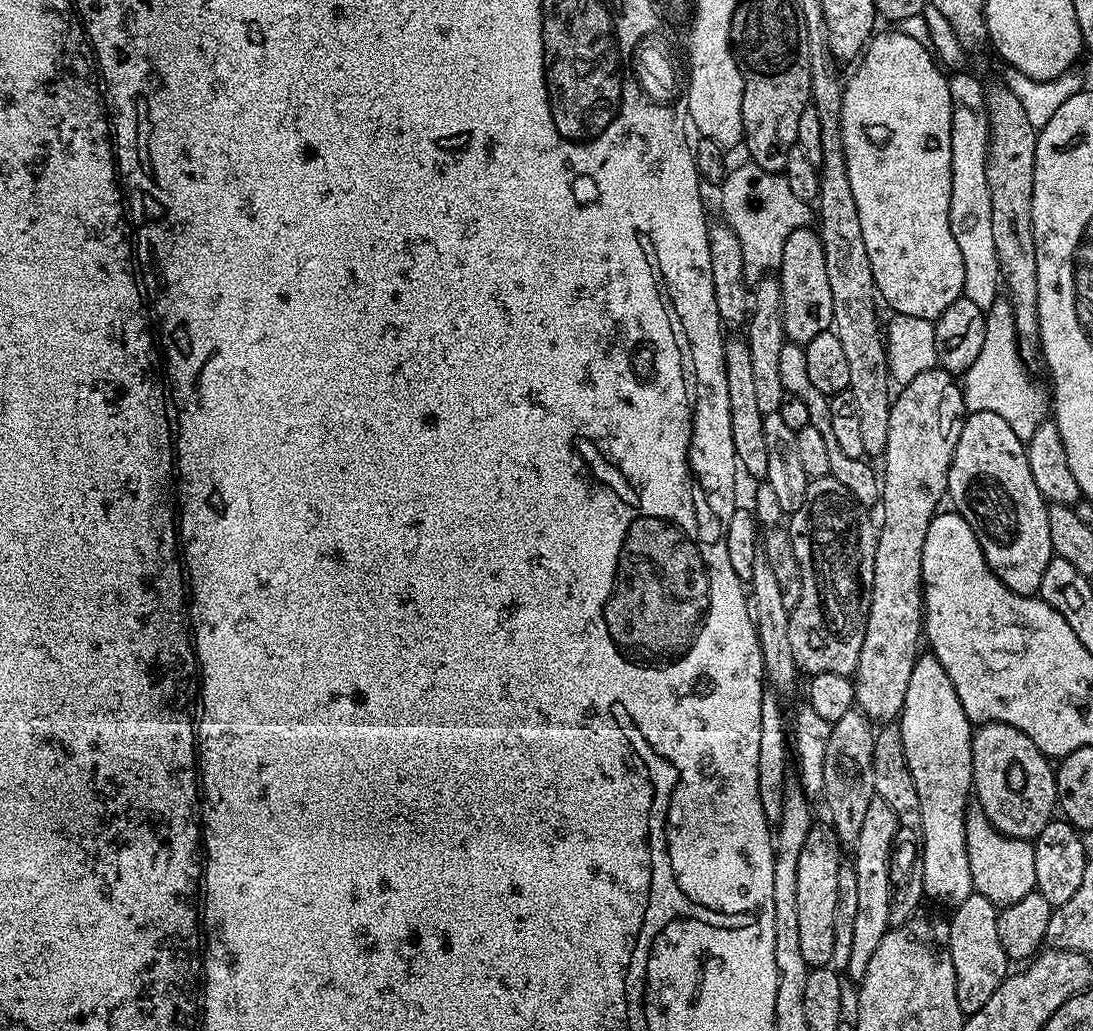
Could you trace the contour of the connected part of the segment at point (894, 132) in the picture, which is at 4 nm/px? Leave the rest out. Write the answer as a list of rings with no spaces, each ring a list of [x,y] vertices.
[[[884,32],[873,35],[868,41],[858,63],[856,73],[847,77],[842,94],[842,144],[846,154],[846,174],[850,177],[850,187],[854,193],[854,206],[858,206],[858,223],[862,226],[862,239],[866,242],[866,254],[870,254],[870,270],[874,270],[874,282],[879,299],[884,300],[898,316],[926,318],[935,321],[950,306],[950,302],[964,296],[966,270],[962,264],[962,250],[954,242],[954,230],[950,230],[950,126],[952,125],[952,99],[945,69],[930,51],[923,39],[911,36],[908,32]]]

